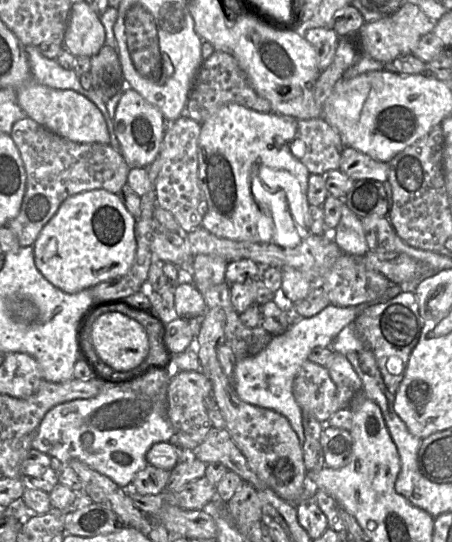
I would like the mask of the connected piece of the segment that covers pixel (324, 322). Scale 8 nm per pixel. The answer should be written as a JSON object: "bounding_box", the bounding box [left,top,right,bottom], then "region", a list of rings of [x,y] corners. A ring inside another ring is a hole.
{"bounding_box":[232,284,402,446],"region":[[[391,284],[384,294],[375,301],[348,307],[339,307],[330,303],[315,316],[294,317],[294,321],[288,330],[283,334],[273,336],[270,343],[260,353],[237,360],[232,379],[232,387],[236,394],[244,402],[273,409],[284,415],[303,446],[305,435],[302,424],[302,410],[292,392],[293,381],[298,369],[308,360],[313,348],[330,347],[339,332],[347,325],[352,324],[356,316],[365,307],[388,301],[400,292],[402,292],[402,288],[399,284]]]}

